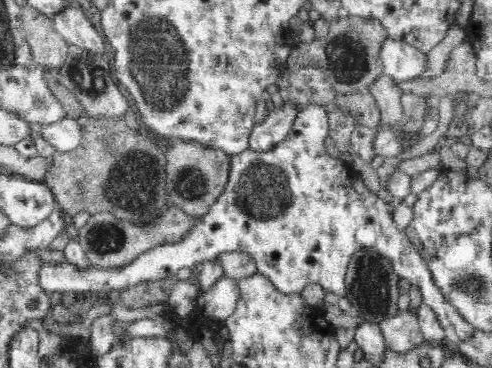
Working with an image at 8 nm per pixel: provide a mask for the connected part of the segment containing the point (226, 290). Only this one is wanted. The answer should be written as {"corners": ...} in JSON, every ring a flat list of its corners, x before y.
{"corners":[[223,275,213,284,208,291,200,292,197,303,208,316,225,321,236,309,241,295,238,282,233,277]]}

